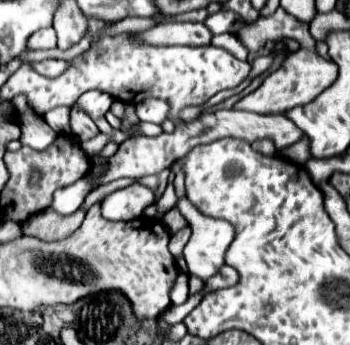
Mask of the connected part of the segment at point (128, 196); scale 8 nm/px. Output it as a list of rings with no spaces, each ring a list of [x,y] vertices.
[[[133,183],[125,189],[107,195],[101,201],[101,215],[109,221],[133,221],[143,213],[145,207],[153,205],[153,201],[155,197],[151,189]]]

